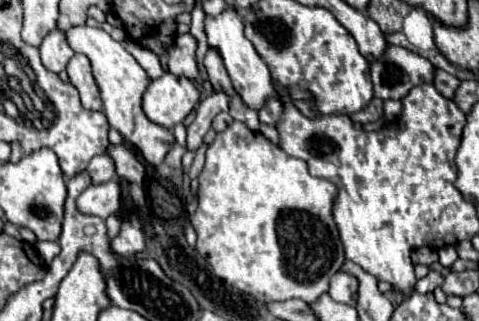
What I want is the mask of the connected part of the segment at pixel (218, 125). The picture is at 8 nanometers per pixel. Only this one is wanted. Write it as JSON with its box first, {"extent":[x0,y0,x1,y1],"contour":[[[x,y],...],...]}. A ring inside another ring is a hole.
{"extent":[211,112,233,132],"contour":[[[221,112],[221,114],[217,114],[217,118],[213,118],[211,128],[213,128],[215,132],[223,132],[223,130],[229,128],[229,124],[233,124],[233,118],[231,118],[227,112]]]}

